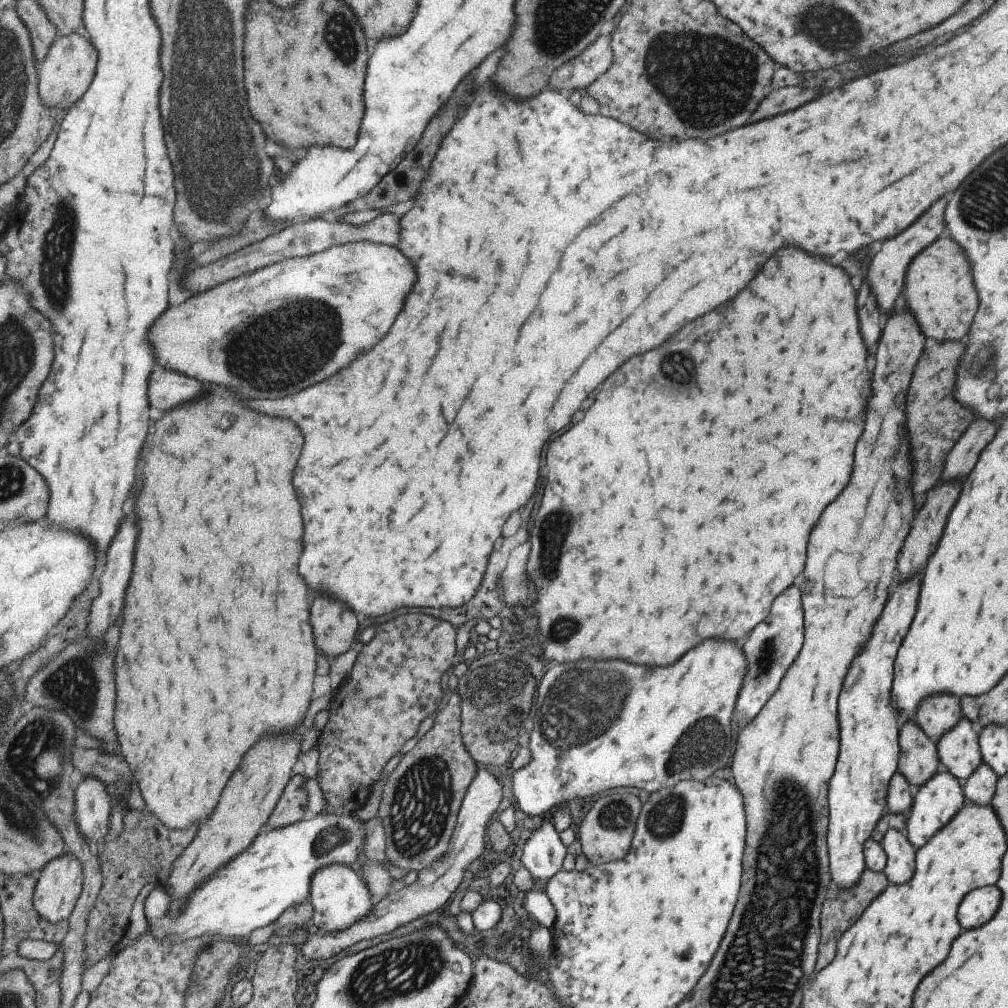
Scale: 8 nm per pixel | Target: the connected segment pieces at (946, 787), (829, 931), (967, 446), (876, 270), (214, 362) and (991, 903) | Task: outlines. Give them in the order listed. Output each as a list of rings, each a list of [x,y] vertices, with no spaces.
[[[938,769],[937,772],[913,791],[913,800],[905,814],[903,833],[913,848],[922,847],[937,829],[940,829],[960,810],[965,803],[961,783],[950,772]]]
[[[867,867],[861,871],[860,880],[856,882],[855,887],[851,887],[848,891],[830,890],[823,902],[823,910],[821,910],[821,934],[819,934],[819,948],[817,948],[817,964],[815,964],[815,972],[821,970],[825,964],[831,962],[833,954],[835,954],[835,942],[837,938],[857,920],[857,916],[863,912],[863,908],[887,886],[887,878],[883,871],[872,871]]]
[[[973,420],[965,432],[956,440],[946,456],[940,480],[963,480],[965,474],[973,468],[979,452],[985,444],[991,442],[997,430],[997,422],[989,420]]]
[[[941,196],[939,200],[935,200],[913,224],[909,224],[909,228],[905,228],[905,232],[901,232],[899,236],[893,236],[891,240],[885,240],[881,244],[883,250],[879,250],[873,258],[871,258],[871,264],[869,264],[869,270],[867,270],[867,280],[869,280],[869,286],[871,286],[871,292],[875,294],[875,300],[877,300],[877,306],[885,312],[891,312],[897,296],[899,296],[899,290],[901,290],[901,284],[903,284],[903,276],[905,276],[905,268],[909,264],[909,260],[921,252],[927,244],[931,244],[945,228],[945,220],[943,220],[943,206],[945,206],[945,198]]]
[[[371,241],[345,243],[308,257],[287,259],[221,284],[211,292],[197,294],[179,308],[171,306],[169,312],[157,320],[151,342],[157,352],[157,362],[169,370],[187,376],[195,376],[195,370],[199,370],[199,374],[209,372],[213,378],[197,380],[203,384],[225,384],[247,398],[285,398],[335,376],[361,352],[377,346],[393,328],[415,282],[415,264],[399,252],[399,248]]]
[[[987,886],[987,888],[977,888],[973,892],[967,892],[957,908],[957,922],[963,930],[969,928],[977,928],[983,922],[987,922],[997,906],[999,906],[999,890],[995,886]]]

